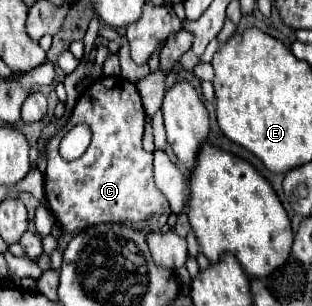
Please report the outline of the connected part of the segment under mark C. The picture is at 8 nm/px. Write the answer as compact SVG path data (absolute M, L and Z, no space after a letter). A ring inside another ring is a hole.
M105 77L93 81L83 95L79 97L79 103L75 107L73 119L51 139L51 143L45 147L47 149L47 175L45 175L45 201L49 205L49 211L55 215L63 231L77 231L85 227L93 227L99 223L117 223L117 221L133 221L141 223L153 215L169 215L169 201L167 197L155 187L153 181L153 155L143 149L143 131L145 131L145 109L139 97L139 91L135 83L123 79L123 77L109 77L109 89L103 81ZM77 121L87 121L91 127L93 139L89 149L77 159L77 161L65 161L59 155L59 143L61 137L77 123Z

